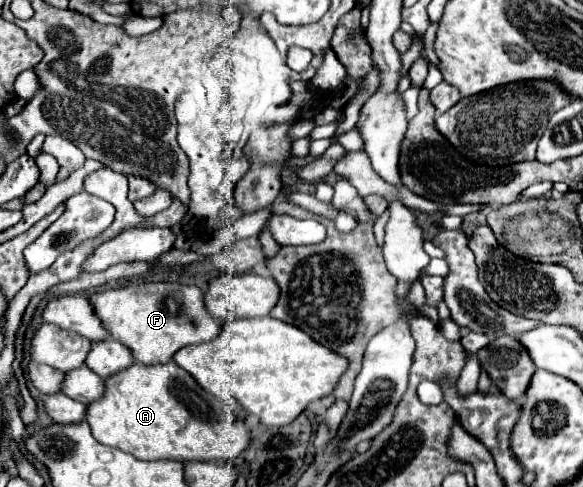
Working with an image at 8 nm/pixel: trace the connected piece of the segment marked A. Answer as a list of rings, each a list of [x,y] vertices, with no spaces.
[[[135,364],[105,380],[105,396],[87,406],[87,424],[97,442],[133,454],[141,460],[235,460],[249,444],[249,432],[243,424],[245,412],[233,410],[207,394],[183,368],[169,364]]]

